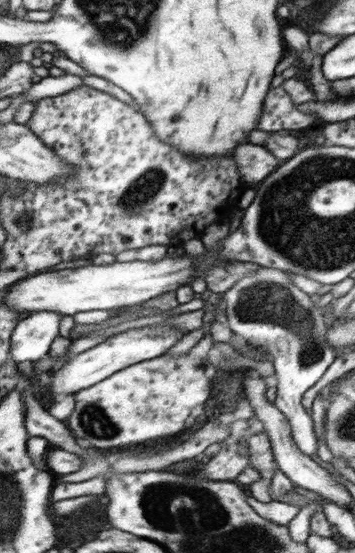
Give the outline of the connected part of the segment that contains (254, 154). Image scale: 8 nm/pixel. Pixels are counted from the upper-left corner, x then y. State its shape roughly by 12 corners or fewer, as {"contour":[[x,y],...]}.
{"contour":[[243,142],[233,152],[254,188],[282,161],[263,145]]}

